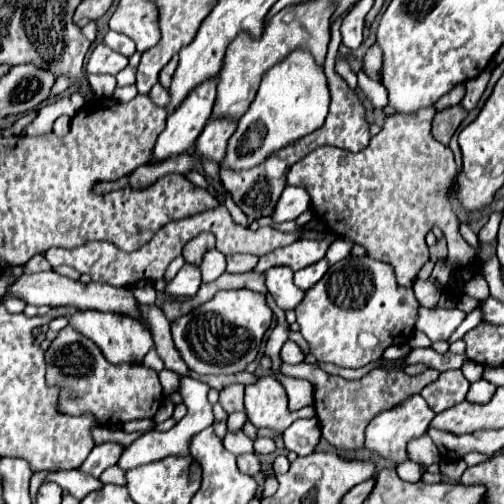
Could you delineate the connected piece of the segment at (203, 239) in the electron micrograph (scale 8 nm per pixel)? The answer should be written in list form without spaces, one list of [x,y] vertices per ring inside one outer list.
[[[200,233],[198,237],[194,237],[192,241],[186,243],[184,247],[184,261],[190,265],[200,265],[202,257],[206,251],[210,251],[214,247],[214,237],[210,233]]]

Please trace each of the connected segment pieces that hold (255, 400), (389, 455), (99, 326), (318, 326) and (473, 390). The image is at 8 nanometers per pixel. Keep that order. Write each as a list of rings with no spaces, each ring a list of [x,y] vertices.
[[[274,375],[260,377],[258,383],[246,387],[244,407],[248,421],[256,429],[270,427],[274,431],[284,431],[297,419],[310,419],[316,416],[313,405],[295,412],[288,411],[286,391]]]
[[[420,394],[413,395],[406,400],[406,403],[390,409],[390,411],[384,411],[372,419],[372,423],[366,427],[366,449],[370,449],[370,451],[378,453],[380,457],[390,459],[394,463],[402,463],[408,459],[408,455],[406,455],[408,441],[424,435],[428,431],[432,417],[434,417],[434,411],[428,407],[425,399]]]
[[[78,311],[76,315],[70,315],[70,325],[92,339],[102,355],[112,363],[142,363],[144,355],[154,347],[150,331],[136,319],[130,319],[120,313],[100,313],[100,311]]]
[[[346,257],[334,263],[312,289],[306,291],[304,301],[296,307],[296,321],[300,325],[302,337],[310,345],[310,353],[316,361],[334,363],[338,367],[360,369],[368,363],[382,359],[382,353],[390,345],[406,345],[410,335],[414,333],[414,325],[418,319],[420,303],[414,297],[412,287],[398,285],[392,267],[382,261],[374,261],[368,257]]]
[[[476,381],[472,383],[466,395],[466,399],[472,403],[486,404],[493,397],[497,387],[488,381]]]

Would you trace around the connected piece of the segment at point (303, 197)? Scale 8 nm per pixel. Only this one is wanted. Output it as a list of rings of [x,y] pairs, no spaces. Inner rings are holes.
[[[286,187],[278,205],[276,205],[276,211],[272,215],[272,219],[276,223],[282,223],[282,221],[294,221],[298,215],[302,215],[306,209],[310,209],[310,195],[304,187]]]

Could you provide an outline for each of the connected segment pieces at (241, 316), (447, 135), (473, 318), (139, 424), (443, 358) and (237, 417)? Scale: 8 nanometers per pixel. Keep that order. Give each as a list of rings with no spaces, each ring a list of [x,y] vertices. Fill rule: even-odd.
[[[232,289],[216,293],[216,297],[212,297],[208,303],[202,303],[190,313],[174,319],[170,333],[174,347],[190,371],[198,375],[234,375],[244,371],[246,365],[256,359],[270,323],[272,311],[262,293]]]
[[[456,105],[452,109],[446,109],[446,111],[438,113],[434,117],[434,121],[432,121],[432,135],[434,135],[434,139],[448,145],[452,135],[460,127],[460,123],[466,119],[466,115],[468,115],[468,111],[462,105]]]
[[[478,307],[466,316],[464,321],[459,325],[456,331],[450,336],[448,342],[451,344],[459,339],[462,339],[468,331],[472,330],[481,322],[482,322],[482,312],[481,309]]]
[[[136,419],[136,421],[128,421],[122,425],[122,429],[126,433],[132,433],[132,431],[148,431],[154,427],[154,421],[152,419]]]
[[[428,347],[428,349],[414,349],[414,351],[406,357],[406,365],[424,363],[424,365],[436,369],[436,371],[448,371],[448,369],[456,369],[456,367],[462,369],[462,365],[464,365],[466,361],[468,361],[466,355],[458,355],[458,359],[456,359],[456,355],[452,355],[450,351],[444,353],[444,355],[440,355],[440,353],[436,353],[432,347]]]
[[[232,413],[228,415],[228,421],[226,421],[226,427],[228,427],[228,433],[234,433],[234,431],[240,431],[246,423],[246,415],[244,413]]]

